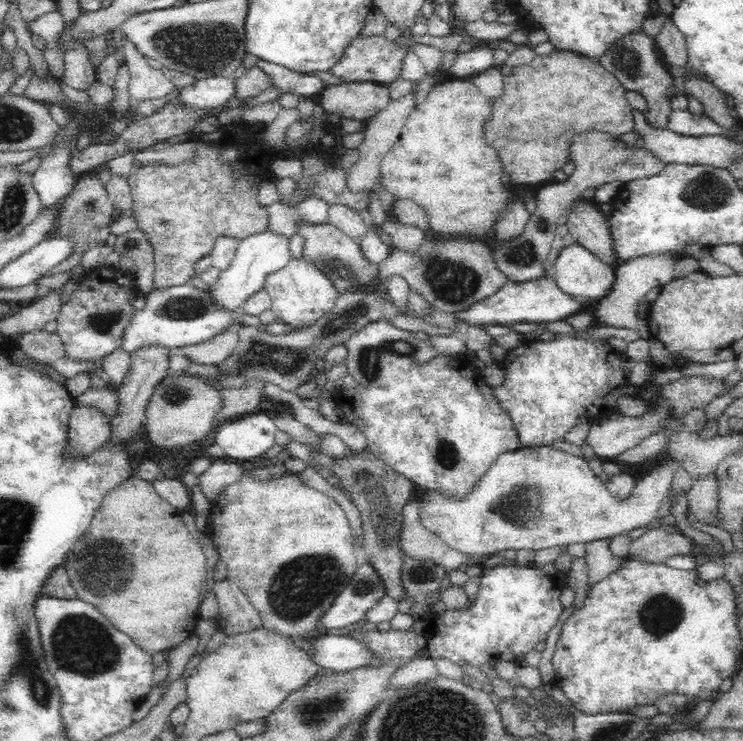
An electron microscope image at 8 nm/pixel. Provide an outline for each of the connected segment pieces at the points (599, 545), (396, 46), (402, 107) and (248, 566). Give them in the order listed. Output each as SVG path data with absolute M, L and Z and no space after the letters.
M614 536L584 542L584 559L588 573L588 588L584 588L586 599L596 582L600 582L608 572L612 572L620 566L621 557L615 557L610 550L612 540L614 540Z
M362 33L350 38L343 47L340 58L328 68L330 74L344 82L376 82L389 85L393 81L400 81L404 70L404 59L408 51L412 51L408 44L400 42L402 38L388 38L384 33Z
M409 88L408 94L397 100L391 99L380 112L377 112L366 122L363 130L363 141L357 148L359 150L358 162L353 163L350 169L349 186L351 186L351 188L373 186L374 178L376 178L376 174L378 174L378 170L380 170L384 155L390 152L390 149L398 142L402 127L406 124L414 106L416 106L416 97Z
M246 465L244 474L236 480L230 482L226 486L222 486L220 494L215 498L212 507L210 508L210 516L208 520L207 533L213 542L213 545L218 549L219 558L226 564L227 577L233 580L249 598L249 601L258 609L260 613L263 627L282 636L298 636L302 640L320 639L326 634L326 628L323 625L323 620L334 604L335 598L344 590L344 586L352 580L352 574L357 566L360 557L360 552L354 548L354 540L352 540L351 526L346 511L342 509L342 505L337 501L335 496L326 494L325 490L316 488L313 484L309 484L303 479L300 472L287 471L278 478L268 478L260 480L252 476L251 468Z

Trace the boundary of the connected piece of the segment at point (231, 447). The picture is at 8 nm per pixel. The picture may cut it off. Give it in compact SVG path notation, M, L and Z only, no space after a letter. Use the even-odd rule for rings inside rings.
M261 409L222 420L214 428L214 436L225 455L248 463L274 449L276 431L274 421Z

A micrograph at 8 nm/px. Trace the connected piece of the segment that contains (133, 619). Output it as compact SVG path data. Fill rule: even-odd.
M134 475L110 490L101 505L88 530L78 538L78 542L68 551L64 562L61 564L70 579L70 584L77 598L94 606L104 618L108 619L114 627L128 636L134 642L134 645L142 650L143 653L146 653L146 655L152 657L154 654L162 652L162 650L176 648L180 642L184 642L186 638L190 638L190 636L195 634L196 624L201 618L199 604L205 586L206 560L200 545L186 529L184 521L182 521L182 511L176 509L176 507L172 506L170 502L156 492L152 480L146 480L141 476Z

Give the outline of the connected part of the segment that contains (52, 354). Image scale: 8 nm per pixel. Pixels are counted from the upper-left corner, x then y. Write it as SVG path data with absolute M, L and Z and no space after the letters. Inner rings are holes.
M43 328L24 333L15 346L37 360L40 358L50 360L50 363L67 354L67 344L63 338L60 338L59 333L57 331L48 332Z

